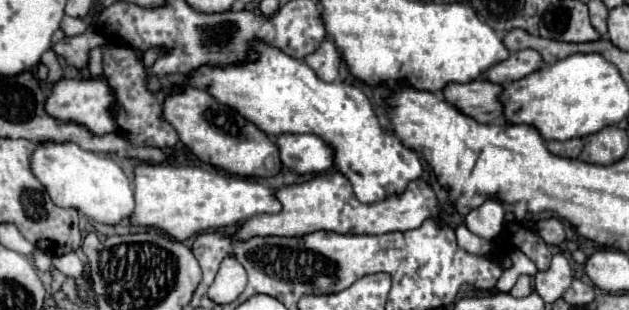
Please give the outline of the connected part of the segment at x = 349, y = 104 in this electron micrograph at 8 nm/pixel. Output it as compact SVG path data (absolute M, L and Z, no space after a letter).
M259 43L257 51L261 53L261 57L253 65L233 65L233 69L201 67L193 73L193 77L187 83L173 85L171 89L177 91L183 85L207 89L217 101L221 101L223 105L229 105L231 109L241 113L247 121L255 123L269 137L277 137L283 133L311 133L311 135L321 137L333 149L333 167L351 181L353 191L361 203L377 203L387 197L399 195L407 189L407 185L411 181L421 177L423 165L421 165L417 153L407 149L405 145L401 145L401 141L393 133L387 133L379 125L379 121L371 109L371 103L361 89L347 85L343 81L327 83L327 81L319 79L305 61L293 59L269 45Z

